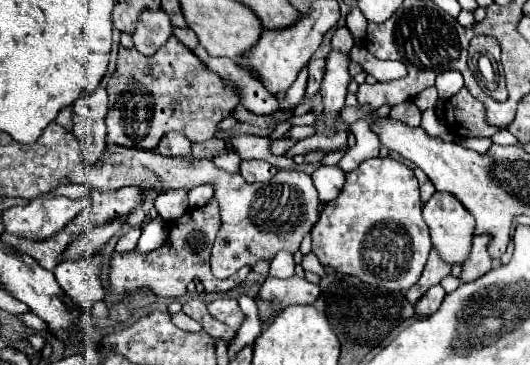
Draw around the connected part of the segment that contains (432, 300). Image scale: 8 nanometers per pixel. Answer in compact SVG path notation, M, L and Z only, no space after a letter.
M433 285L431 289L427 289L427 293L415 303L415 313L421 315L421 317L427 317L427 315L433 315L439 307L441 307L441 301L445 297L445 291L441 285Z

